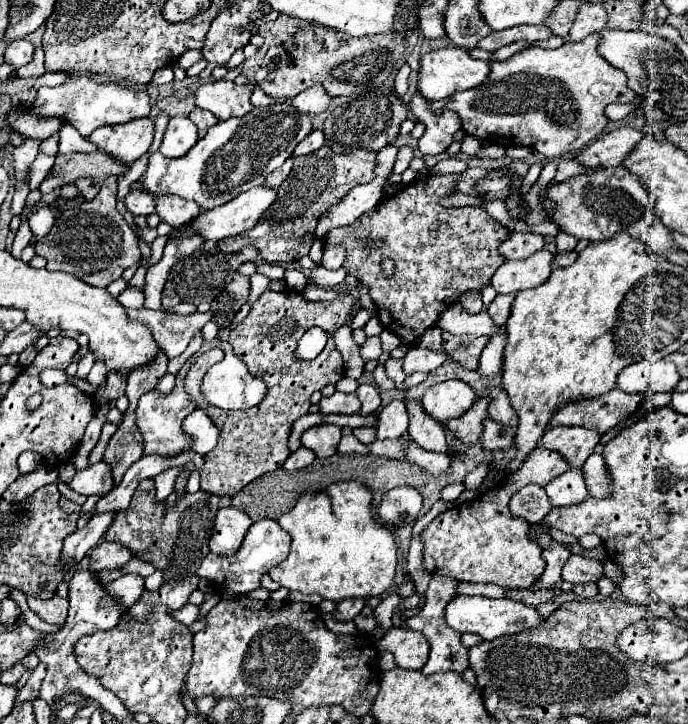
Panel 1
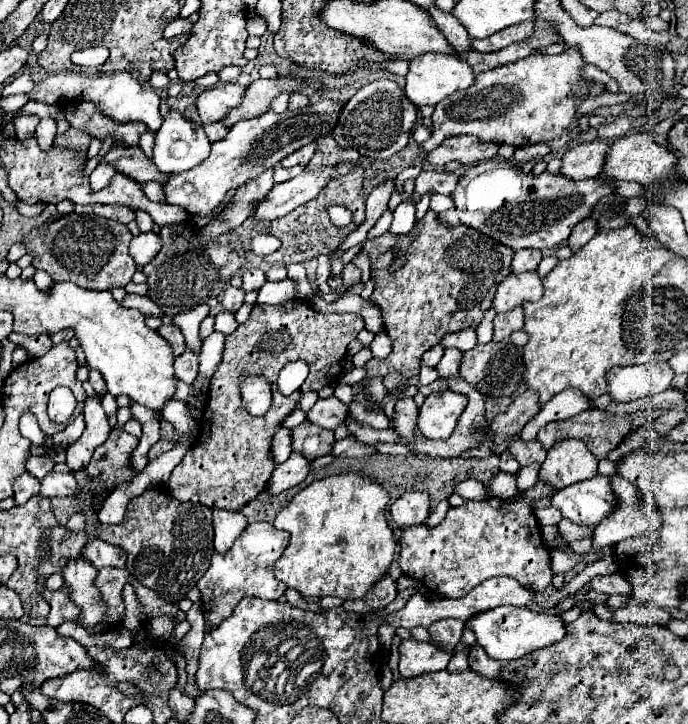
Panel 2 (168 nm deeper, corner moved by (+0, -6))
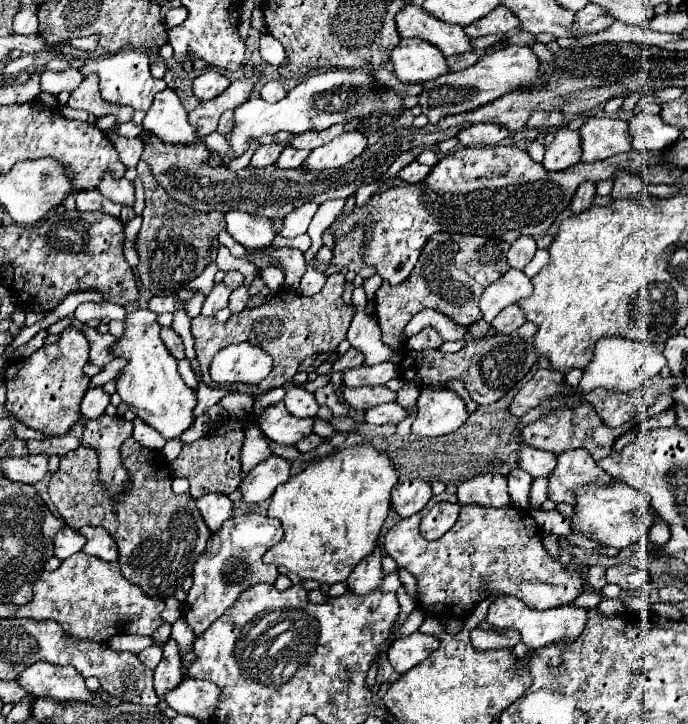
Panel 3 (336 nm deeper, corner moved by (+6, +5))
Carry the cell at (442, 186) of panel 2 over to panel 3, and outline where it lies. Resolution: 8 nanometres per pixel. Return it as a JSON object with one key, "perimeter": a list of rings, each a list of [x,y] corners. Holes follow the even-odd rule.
{"perimeter":[[[414,161],[414,163],[410,163],[408,167],[404,167],[404,169],[400,171],[400,179],[404,179],[404,181],[408,181],[408,183],[418,185],[420,181],[424,181],[424,177],[428,177],[428,173],[430,173],[430,171],[432,171],[432,167],[430,167],[430,165],[422,165],[422,163]]]}

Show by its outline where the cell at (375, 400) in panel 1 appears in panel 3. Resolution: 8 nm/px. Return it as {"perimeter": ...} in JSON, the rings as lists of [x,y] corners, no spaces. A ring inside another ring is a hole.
{"perimeter":[[[388,403],[388,405],[380,405],[380,409],[372,409],[372,411],[380,411],[380,423],[400,423],[406,417],[404,407],[400,407],[398,403]]]}

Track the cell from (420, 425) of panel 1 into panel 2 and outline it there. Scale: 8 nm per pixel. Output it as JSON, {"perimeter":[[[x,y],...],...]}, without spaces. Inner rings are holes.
{"perimeter":[[[402,398],[394,406],[394,430],[406,438],[412,440],[416,434],[416,418],[418,418],[418,408],[412,398]]]}

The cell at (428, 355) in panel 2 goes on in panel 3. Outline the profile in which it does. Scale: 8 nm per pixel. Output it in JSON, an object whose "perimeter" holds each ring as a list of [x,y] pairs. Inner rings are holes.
{"perimeter":[[[434,327],[422,329],[418,335],[410,337],[406,343],[412,351],[426,351],[426,349],[438,349],[442,345],[442,337]]]}

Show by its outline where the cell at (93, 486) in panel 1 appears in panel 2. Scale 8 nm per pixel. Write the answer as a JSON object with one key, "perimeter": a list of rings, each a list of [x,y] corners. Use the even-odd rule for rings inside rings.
{"perimeter":[[[48,472],[42,480],[42,488],[40,488],[40,496],[46,498],[64,498],[64,496],[74,496],[78,488],[78,482],[74,480],[74,474],[56,474],[56,472]]]}

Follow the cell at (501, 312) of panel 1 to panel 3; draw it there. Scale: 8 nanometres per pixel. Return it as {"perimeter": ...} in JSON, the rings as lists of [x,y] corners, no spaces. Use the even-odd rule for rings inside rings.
{"perimeter":[[[508,305],[506,309],[502,309],[494,321],[492,321],[492,327],[496,333],[514,333],[522,323],[524,323],[524,313],[520,311],[518,305]]]}

